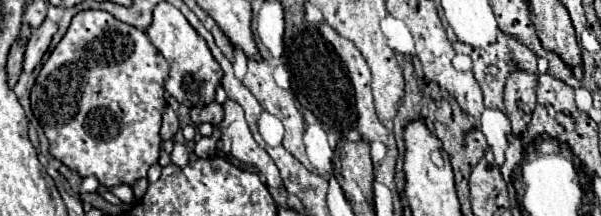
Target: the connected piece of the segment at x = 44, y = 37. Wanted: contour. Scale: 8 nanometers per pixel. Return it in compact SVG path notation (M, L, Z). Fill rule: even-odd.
M45 20L39 28L33 30L27 48L25 48L25 58L23 58L23 72L31 72L43 58L43 54L49 48L49 42L53 34L57 32L57 24L51 20Z

